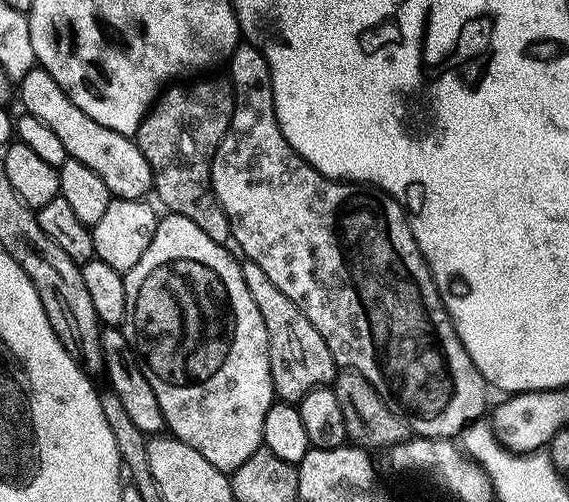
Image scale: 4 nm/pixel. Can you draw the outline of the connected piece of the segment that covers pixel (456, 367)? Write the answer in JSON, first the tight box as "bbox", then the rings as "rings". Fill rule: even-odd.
{"bbox":[212,43,490,441],"rings":[[[241,43],[231,58],[230,67],[232,67],[230,83],[233,90],[236,91],[236,109],[234,118],[230,122],[230,130],[226,134],[226,138],[222,138],[216,151],[216,157],[212,159],[212,189],[226,218],[232,223],[232,238],[235,247],[240,247],[248,255],[247,259],[251,263],[262,266],[263,272],[270,277],[270,282],[274,282],[274,286],[278,286],[278,290],[282,290],[282,294],[286,294],[286,298],[290,298],[290,302],[294,302],[294,306],[298,306],[302,310],[302,314],[306,314],[306,318],[310,318],[310,322],[314,322],[314,330],[318,330],[318,334],[322,334],[322,338],[326,338],[326,346],[330,346],[330,354],[334,354],[337,365],[341,369],[362,374],[362,378],[366,378],[366,382],[370,382],[370,386],[374,386],[374,390],[378,390],[378,394],[398,415],[411,422],[412,431],[417,437],[426,440],[455,441],[473,424],[485,419],[484,411],[488,408],[490,385],[478,370],[478,366],[474,366],[466,346],[458,338],[456,327],[446,310],[444,299],[440,297],[440,291],[434,282],[430,266],[424,260],[422,250],[414,238],[408,213],[395,198],[387,196],[378,188],[328,179],[317,168],[311,168],[292,149],[278,122],[276,103],[272,93],[272,71],[266,62],[264,53],[255,44]]]}

